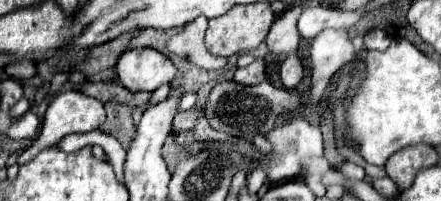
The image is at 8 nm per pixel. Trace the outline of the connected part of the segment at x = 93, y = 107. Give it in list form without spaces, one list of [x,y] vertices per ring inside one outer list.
[[[70,89],[70,91],[64,91],[64,93],[58,93],[52,103],[48,105],[46,109],[46,115],[44,115],[44,125],[42,125],[42,131],[40,131],[40,137],[30,145],[30,149],[24,149],[16,163],[18,165],[24,165],[28,163],[32,157],[36,157],[42,149],[46,147],[52,147],[54,143],[58,143],[62,137],[70,135],[70,133],[88,133],[88,131],[94,131],[98,129],[102,123],[106,121],[106,111],[104,111],[104,105],[94,99],[94,97],[88,97],[76,89]]]

